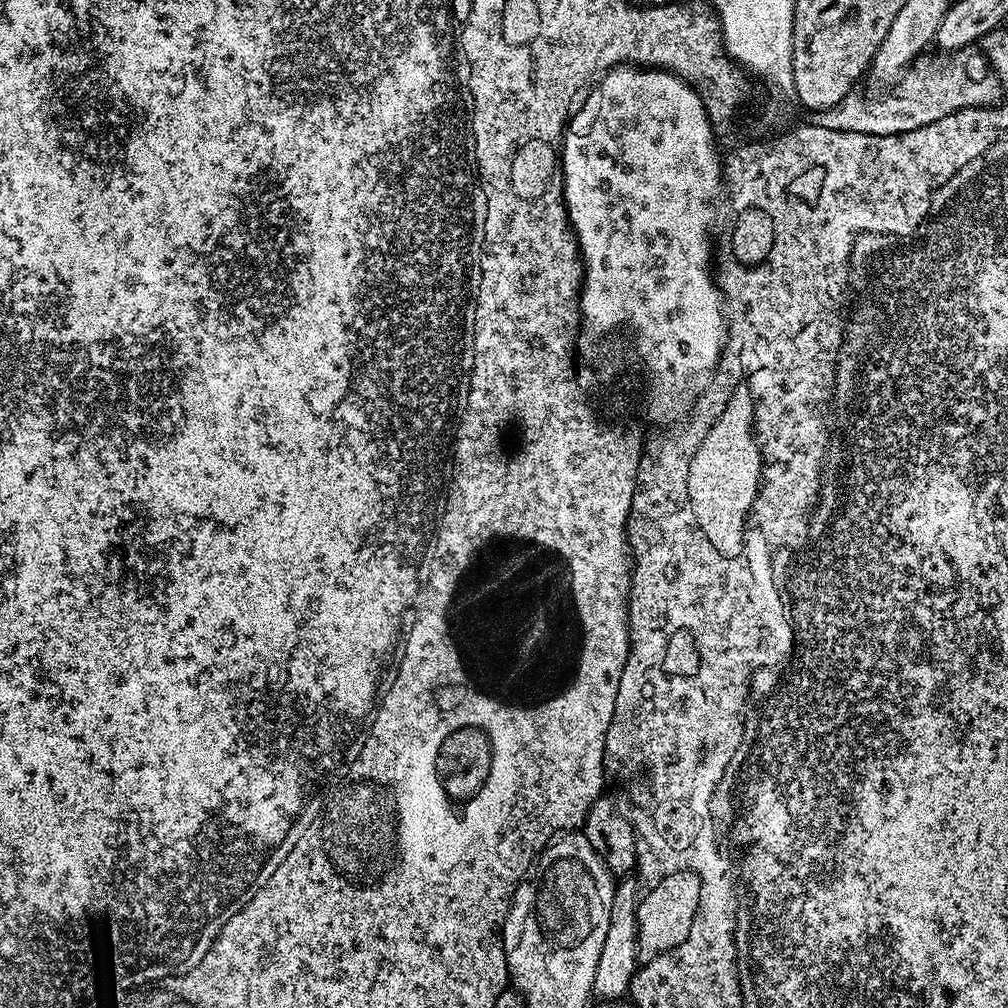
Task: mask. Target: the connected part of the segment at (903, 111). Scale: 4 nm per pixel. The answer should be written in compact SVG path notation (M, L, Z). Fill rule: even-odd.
M979 47L959 48L957 52L919 57L900 77L889 96L881 100L867 100L864 96L849 94L836 107L818 116L823 128L846 130L871 136L889 136L916 130L938 122L963 108L986 108L1001 99L1000 79Z

